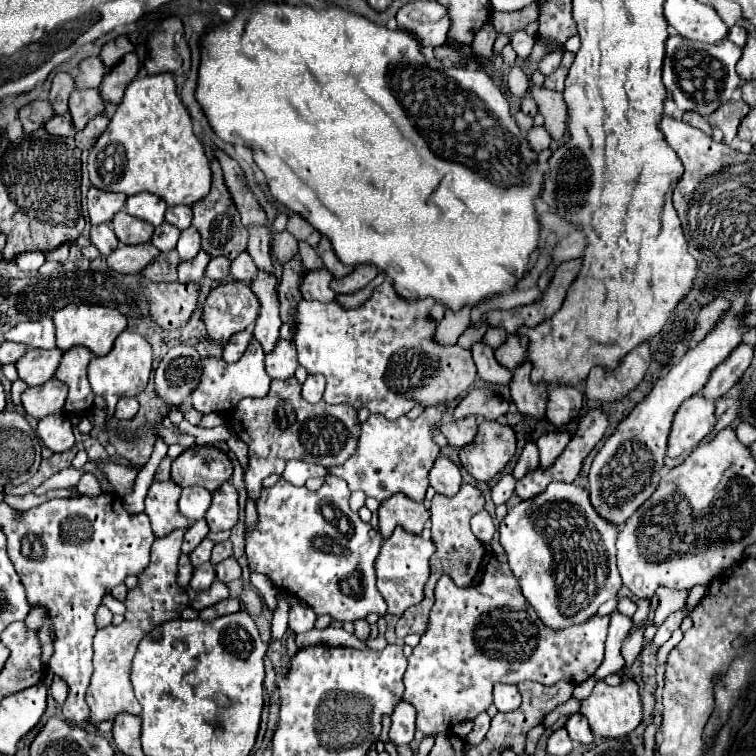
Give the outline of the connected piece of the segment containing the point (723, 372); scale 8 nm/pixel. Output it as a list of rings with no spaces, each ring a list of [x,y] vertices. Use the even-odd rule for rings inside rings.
[[[741,342],[735,348],[735,352],[731,352],[731,356],[727,356],[727,360],[723,360],[723,364],[719,364],[719,368],[715,368],[715,372],[711,374],[711,378],[707,380],[707,384],[703,388],[703,396],[707,400],[723,396],[733,384],[737,384],[741,374],[751,364],[751,358],[753,358],[753,348],[749,348],[747,344]]]

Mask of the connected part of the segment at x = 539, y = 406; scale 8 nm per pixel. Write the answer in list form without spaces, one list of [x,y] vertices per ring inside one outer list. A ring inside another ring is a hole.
[[[525,360],[523,364],[519,364],[519,368],[513,370],[513,378],[509,384],[511,400],[515,402],[521,414],[543,418],[547,404],[547,384],[533,384],[529,380],[529,372],[531,372],[529,360]]]

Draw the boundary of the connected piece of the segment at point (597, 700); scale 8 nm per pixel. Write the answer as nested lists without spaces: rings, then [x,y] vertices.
[[[633,678],[623,680],[619,686],[607,686],[603,680],[599,680],[587,700],[581,702],[579,710],[591,726],[591,732],[595,736],[603,738],[623,738],[629,732],[633,732],[639,722],[641,722],[641,696],[639,696],[639,686]]]

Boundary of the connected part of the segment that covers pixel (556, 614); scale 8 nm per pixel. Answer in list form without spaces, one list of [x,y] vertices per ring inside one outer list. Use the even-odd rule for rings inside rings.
[[[551,482],[539,496],[519,502],[501,520],[499,534],[501,546],[509,556],[509,566],[521,584],[523,596],[537,610],[539,618],[551,628],[567,628],[585,622],[603,602],[615,598],[617,590],[623,586],[615,566],[615,540],[619,530],[591,508],[589,492],[575,484]]]

